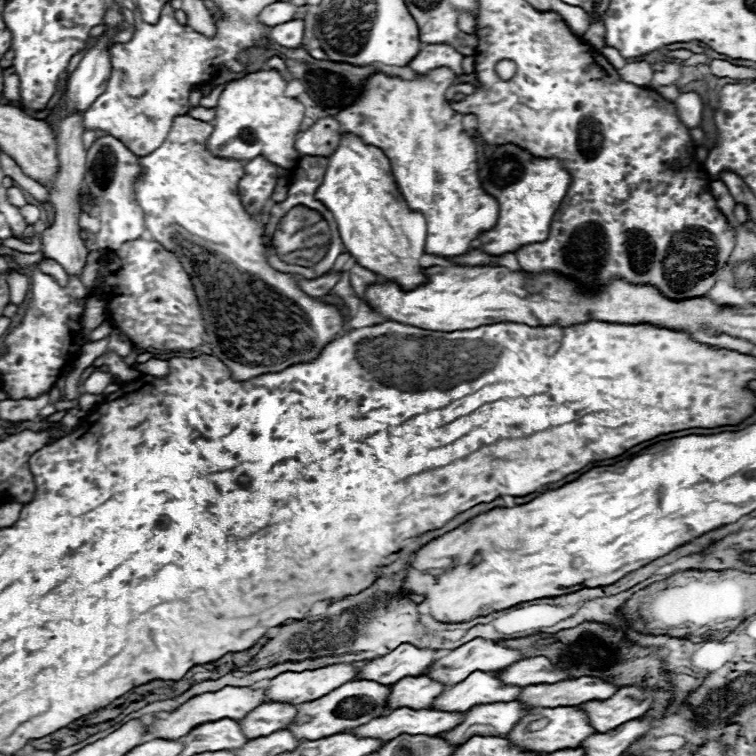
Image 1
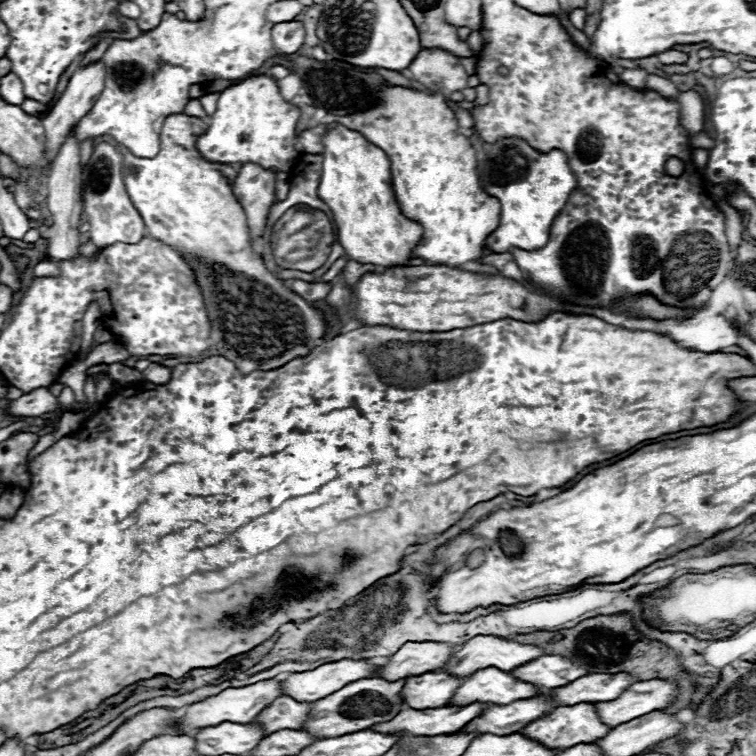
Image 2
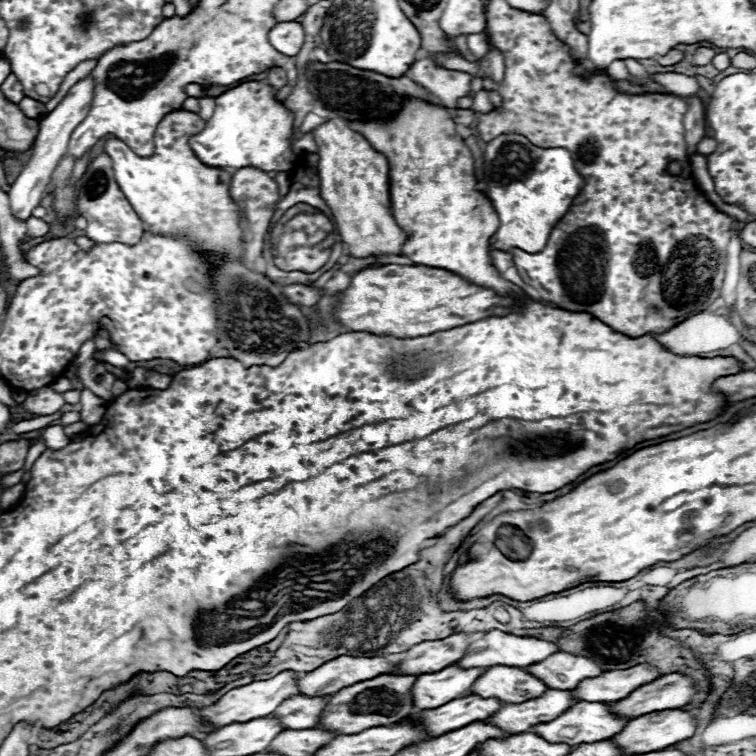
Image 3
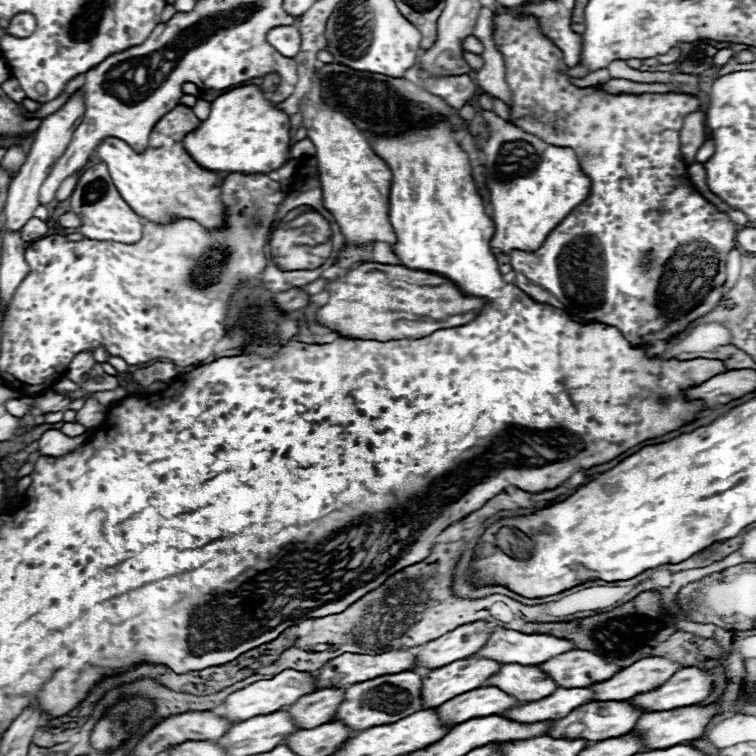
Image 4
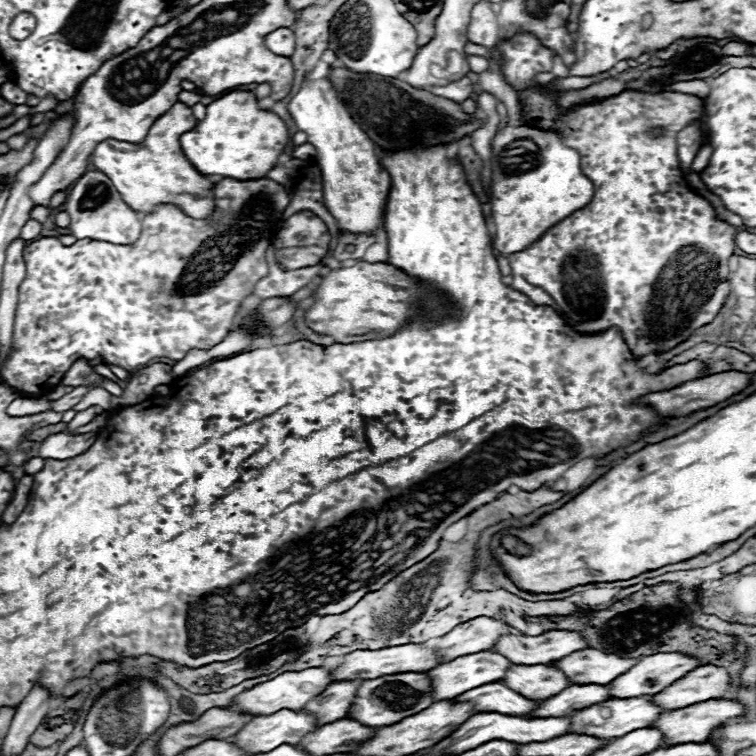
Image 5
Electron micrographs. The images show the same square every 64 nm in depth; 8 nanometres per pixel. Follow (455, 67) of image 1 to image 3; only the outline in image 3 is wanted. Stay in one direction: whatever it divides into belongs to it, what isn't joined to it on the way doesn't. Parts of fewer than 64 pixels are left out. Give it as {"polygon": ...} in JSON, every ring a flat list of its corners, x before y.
{"polygon":[[434,56,416,60,410,66,410,72,414,72,412,80,424,86,428,92,432,92,436,98,440,98,440,102,446,108,458,108,456,100,462,96,468,96,470,92,472,76,466,72,454,72,454,70,436,66]]}

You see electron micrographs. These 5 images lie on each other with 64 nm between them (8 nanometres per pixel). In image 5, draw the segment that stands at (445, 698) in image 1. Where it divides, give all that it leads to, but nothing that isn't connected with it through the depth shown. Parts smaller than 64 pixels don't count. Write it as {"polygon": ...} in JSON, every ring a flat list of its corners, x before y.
{"polygon":[[512,664,500,682,514,688,514,692,522,692,522,696,530,696,530,700,546,700,568,686,568,680,560,670,544,664]]}

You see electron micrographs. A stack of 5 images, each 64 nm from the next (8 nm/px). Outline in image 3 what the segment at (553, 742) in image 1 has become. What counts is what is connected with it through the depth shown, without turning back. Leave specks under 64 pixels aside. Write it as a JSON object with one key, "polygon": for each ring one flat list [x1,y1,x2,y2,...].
{"polygon":[[578,702,562,712,558,718,550,722,540,722,530,726,528,732,542,736,548,742,562,744,582,744,586,740,606,740,618,734,628,720,612,718,608,712,608,704,590,704]]}

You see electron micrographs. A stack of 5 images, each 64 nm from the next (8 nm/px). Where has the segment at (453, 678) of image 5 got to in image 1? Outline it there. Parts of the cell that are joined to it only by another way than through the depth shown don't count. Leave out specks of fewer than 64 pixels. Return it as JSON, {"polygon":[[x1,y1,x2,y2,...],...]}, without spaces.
{"polygon":[[406,676,398,680,388,696,388,708,426,708,444,690,440,682,432,682,428,676]]}

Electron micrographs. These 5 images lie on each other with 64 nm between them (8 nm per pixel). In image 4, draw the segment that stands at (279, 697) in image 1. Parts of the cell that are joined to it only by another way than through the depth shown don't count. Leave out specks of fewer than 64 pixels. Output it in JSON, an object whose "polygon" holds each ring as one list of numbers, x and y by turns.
{"polygon":[[394,650,382,654,342,654,330,660,326,666,316,670,314,686,324,688,346,688,350,684,384,676,386,672,406,672,412,668,412,650]]}

